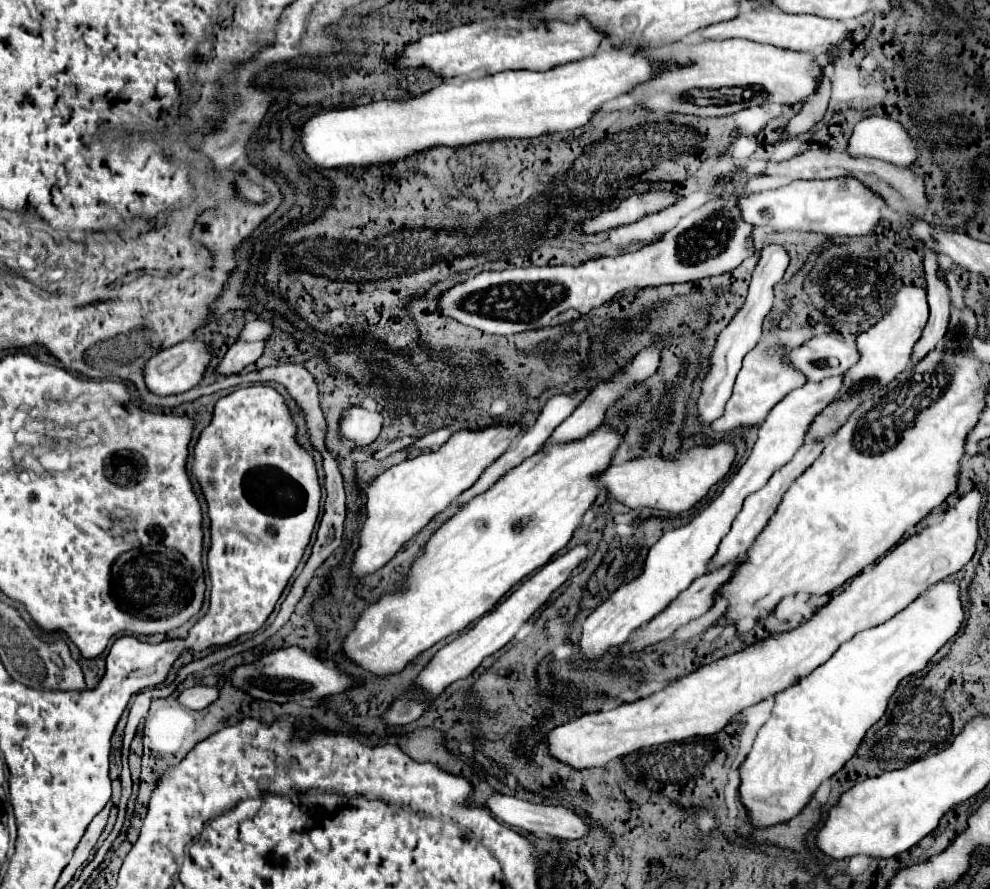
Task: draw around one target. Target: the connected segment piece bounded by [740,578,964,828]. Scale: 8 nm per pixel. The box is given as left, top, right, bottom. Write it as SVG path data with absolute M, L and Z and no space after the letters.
M942 580L932 586L924 596L916 598L906 610L898 612L890 620L854 634L844 642L832 658L814 668L808 676L788 686L776 696L772 716L758 730L752 750L740 766L740 796L748 810L754 828L774 826L782 820L794 818L818 790L818 786L834 776L858 750L868 728L872 728L888 710L888 702L896 692L898 684L914 674L920 674L936 652L958 634L964 620L964 606L960 600L958 580Z

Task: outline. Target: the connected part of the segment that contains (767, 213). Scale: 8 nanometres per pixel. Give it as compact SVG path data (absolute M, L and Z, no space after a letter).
M842 176L830 180L796 180L776 190L754 192L742 196L738 206L746 222L754 226L770 226L776 232L814 230L836 236L866 236L880 224L886 202L876 190L862 184L858 178Z

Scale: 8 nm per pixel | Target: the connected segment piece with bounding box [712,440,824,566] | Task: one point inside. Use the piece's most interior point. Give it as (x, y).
(758, 509)

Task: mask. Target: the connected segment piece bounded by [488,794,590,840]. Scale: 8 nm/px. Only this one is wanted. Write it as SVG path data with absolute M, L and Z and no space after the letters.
M496 794L488 800L488 808L490 812L500 818L502 822L506 822L508 826L514 826L514 828L524 828L532 834L548 834L548 836L554 836L554 838L566 838L566 840L576 840L576 838L584 838L588 832L590 832L590 826L584 822L584 818L572 810L572 808L566 808L566 806L552 806L552 804L530 804L526 800L518 800L514 796L502 796L502 794Z

